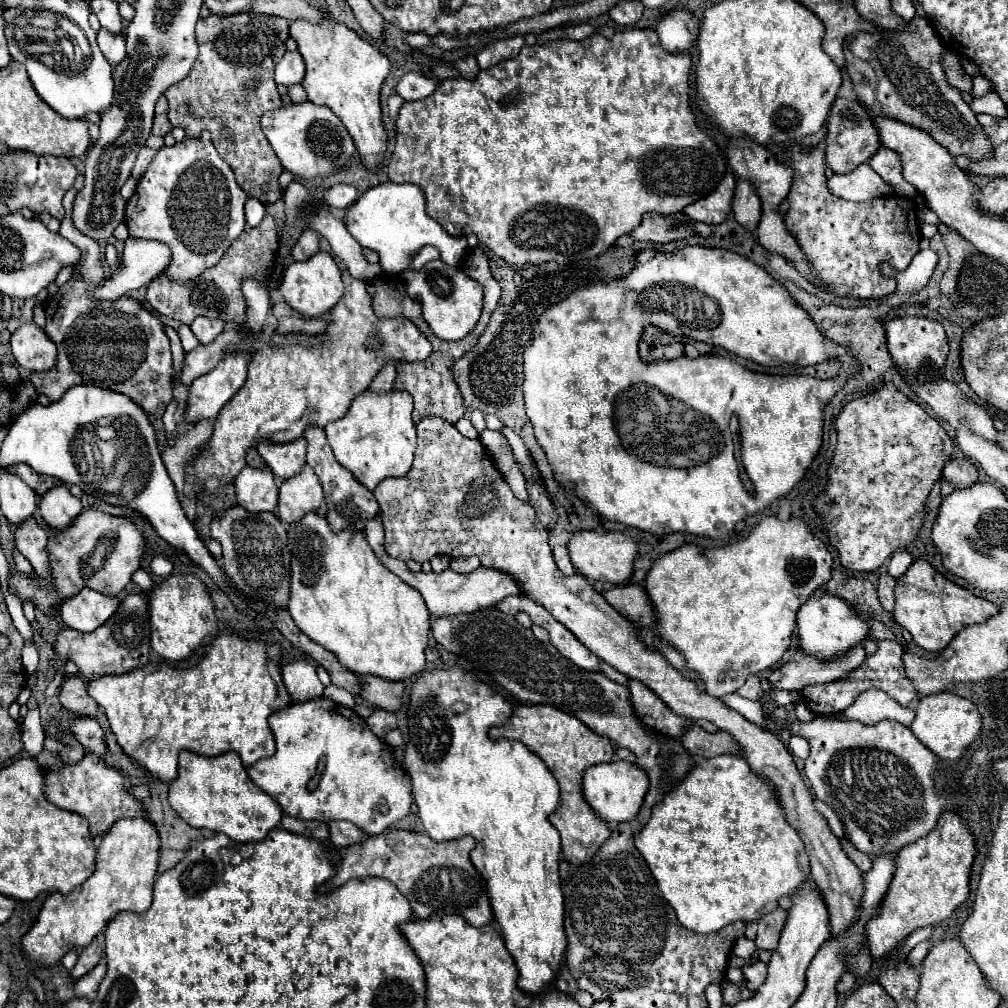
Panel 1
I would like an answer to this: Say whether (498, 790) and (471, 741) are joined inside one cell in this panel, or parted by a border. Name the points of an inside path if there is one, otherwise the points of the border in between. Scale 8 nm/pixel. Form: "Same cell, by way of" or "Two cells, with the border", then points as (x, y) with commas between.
Same cell, by way of (483, 762)

